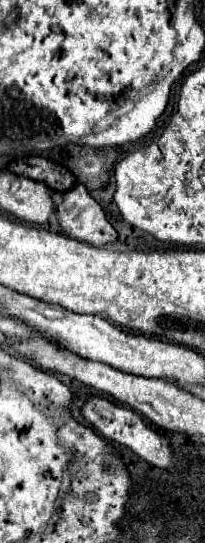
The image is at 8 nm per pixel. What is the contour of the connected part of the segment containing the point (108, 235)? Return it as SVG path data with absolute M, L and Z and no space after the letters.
M75 183L71 191L59 193L55 211L61 229L77 241L101 247L117 239L117 231L107 221L99 203L87 193L83 183Z

